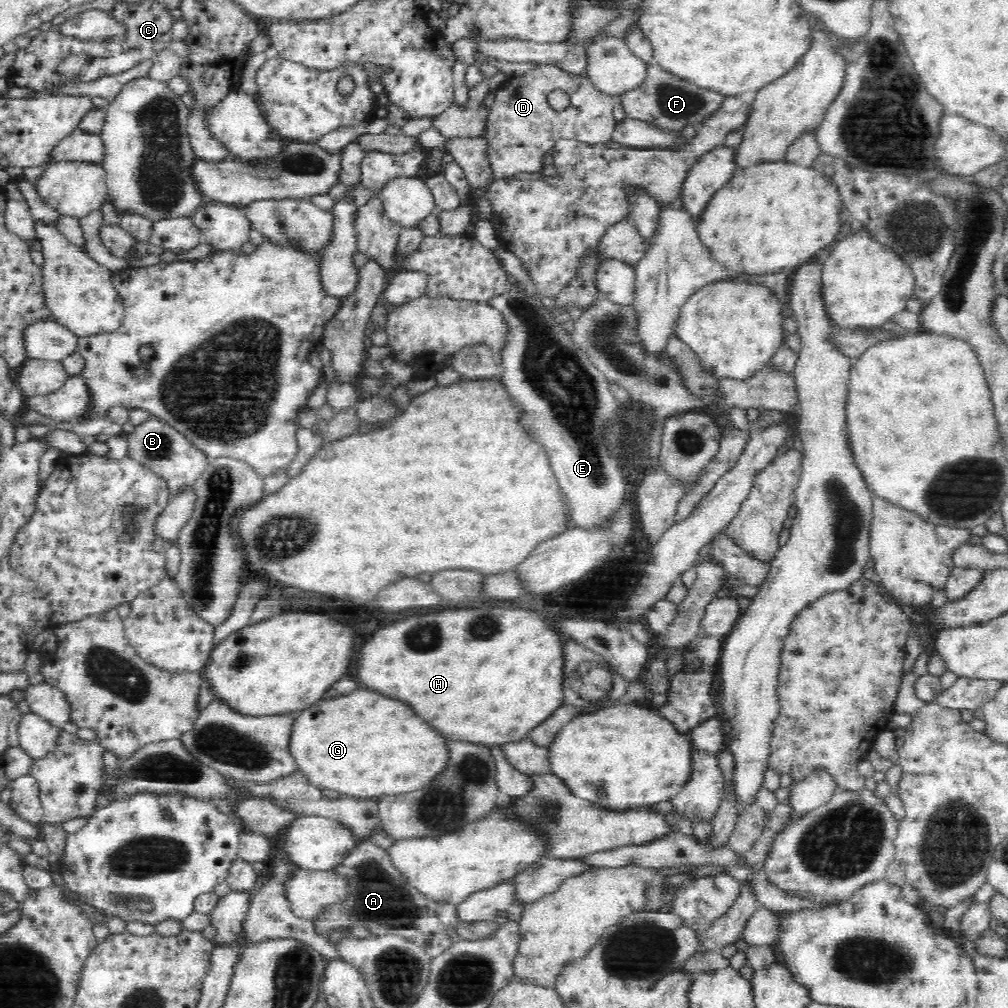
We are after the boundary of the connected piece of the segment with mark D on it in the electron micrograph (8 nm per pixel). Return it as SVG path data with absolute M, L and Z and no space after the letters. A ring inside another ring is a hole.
M540 63L536 68L526 70L522 76L510 76L496 90L490 100L485 139L488 141L488 157L494 169L494 180L513 178L518 172L540 171L544 165L543 159L554 143L560 139L577 140L586 144L600 144L611 140L617 120L614 119L612 109L618 104L616 97L596 90L585 73L571 73L554 64ZM560 90L568 94L568 107L556 111L548 103L548 94Z

